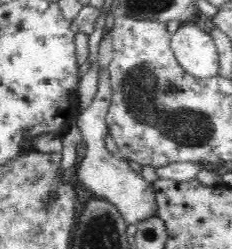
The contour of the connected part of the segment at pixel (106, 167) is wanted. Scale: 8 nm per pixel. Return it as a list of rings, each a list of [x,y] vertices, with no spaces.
[[[102,69],[98,73],[98,89],[88,107],[79,112],[76,125],[80,129],[83,141],[86,143],[84,157],[77,159],[72,177],[76,177],[77,183],[100,194],[106,200],[112,202],[116,209],[121,212],[125,222],[130,225],[144,221],[157,215],[157,201],[152,183],[146,182],[141,172],[135,172],[130,165],[119,155],[114,155],[105,147],[105,136],[108,133],[106,114],[111,102],[109,69]]]

